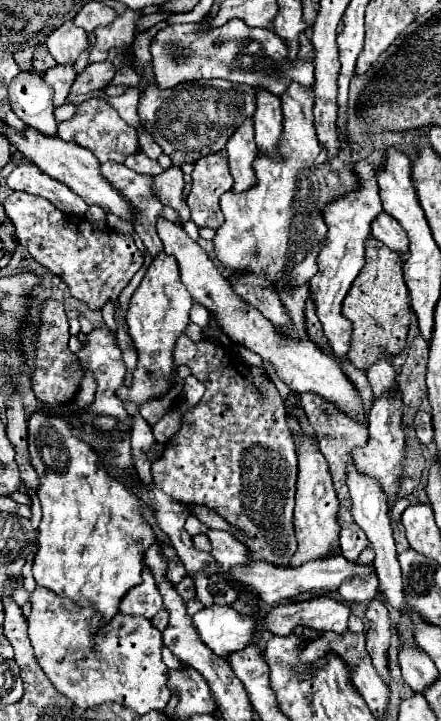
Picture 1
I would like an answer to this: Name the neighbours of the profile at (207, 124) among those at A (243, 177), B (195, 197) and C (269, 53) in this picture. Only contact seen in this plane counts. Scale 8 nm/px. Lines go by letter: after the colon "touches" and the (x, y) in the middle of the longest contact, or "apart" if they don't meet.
A: touches (234, 132)
B: touches (207, 154)
C: touches (195, 80)

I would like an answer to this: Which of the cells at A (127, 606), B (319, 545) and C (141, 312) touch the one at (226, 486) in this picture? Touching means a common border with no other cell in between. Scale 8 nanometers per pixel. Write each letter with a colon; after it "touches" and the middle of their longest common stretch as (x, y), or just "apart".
A: apart
B: touches (294, 504)
C: touches (173, 349)

